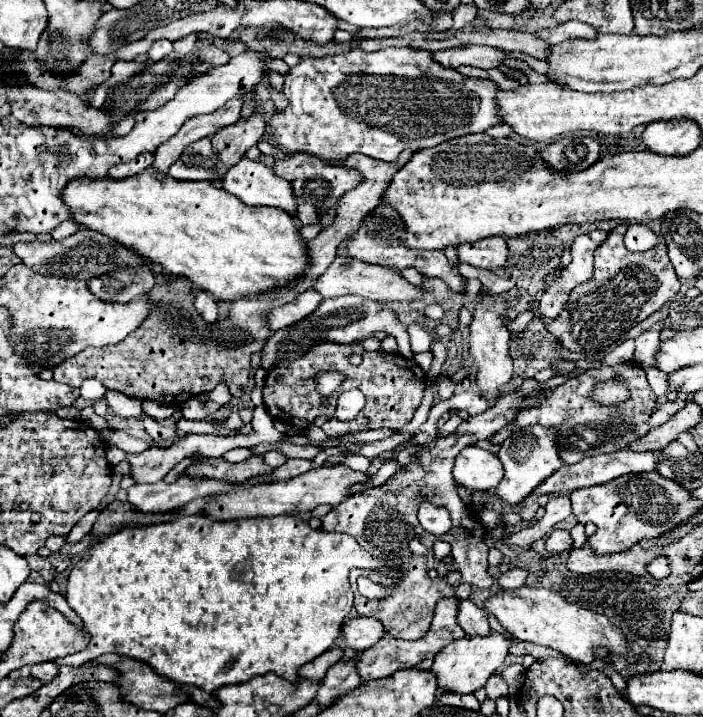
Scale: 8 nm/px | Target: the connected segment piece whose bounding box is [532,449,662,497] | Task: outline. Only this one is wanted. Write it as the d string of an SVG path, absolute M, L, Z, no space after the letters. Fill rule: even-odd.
M662 449L658 451L648 451L648 453L636 453L636 451L616 451L616 453L608 453L608 455L594 455L594 457L586 457L574 465L564 465L562 469L558 469L556 473L552 473L552 477L548 477L548 481L542 481L540 487L536 487L532 491L534 497L540 495L564 495L564 493L572 493L574 489L582 489L582 487L594 487L594 485L602 485L608 483L616 477L628 475L628 473L654 473L656 465L660 463L662 457Z

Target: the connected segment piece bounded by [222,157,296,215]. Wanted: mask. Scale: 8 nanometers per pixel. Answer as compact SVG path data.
M240 157L240 161L228 169L222 179L222 189L236 195L246 205L270 205L292 215L296 213L290 181L274 175L270 167L248 157Z

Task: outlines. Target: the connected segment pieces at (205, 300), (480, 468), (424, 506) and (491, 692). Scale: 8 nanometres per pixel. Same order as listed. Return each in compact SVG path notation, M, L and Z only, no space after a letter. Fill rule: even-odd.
M196 291L196 301L194 301L194 305L196 305L196 311L202 315L204 321L214 323L214 321L218 319L218 307L216 307L216 301L214 301L214 297L212 297L210 293L206 293L206 291Z
M476 445L460 451L454 463L454 481L468 489L492 491L502 481L502 475L504 467L500 459L494 453Z
M426 497L420 499L418 519L420 519L420 525L432 535L444 535L452 529L452 519L448 509L442 505L432 505L430 499Z
M492 675L486 685L485 691L488 698L495 701L498 697L502 697L502 695L508 695L508 687L502 677L500 675Z

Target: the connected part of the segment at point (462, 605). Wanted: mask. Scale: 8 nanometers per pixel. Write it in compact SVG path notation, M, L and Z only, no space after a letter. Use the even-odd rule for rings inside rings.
M458 601L458 625L468 635L488 635L490 631L486 611L476 607L472 601Z

